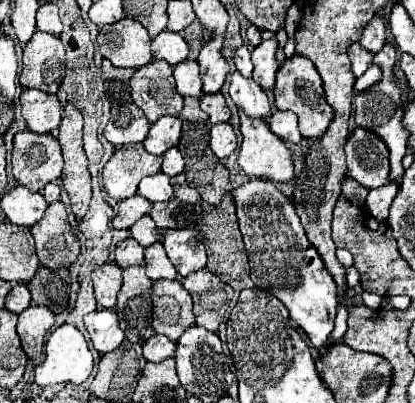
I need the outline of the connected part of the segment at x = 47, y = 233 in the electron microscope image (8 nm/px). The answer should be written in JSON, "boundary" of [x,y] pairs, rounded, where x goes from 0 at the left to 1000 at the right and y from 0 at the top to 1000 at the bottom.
{"boundary":[[[152,501],[113,511],[108,536],[75,561],[94,650],[113,665],[166,665],[190,635],[190,596],[171,576]]]}

